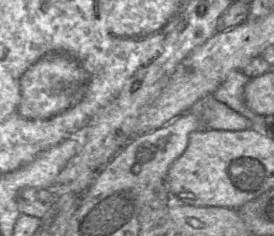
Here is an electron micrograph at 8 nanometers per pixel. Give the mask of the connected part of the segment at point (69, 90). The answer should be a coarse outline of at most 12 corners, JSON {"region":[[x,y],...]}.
{"region":[[49,54],[21,76],[18,112],[49,119],[75,105],[87,72]]}

